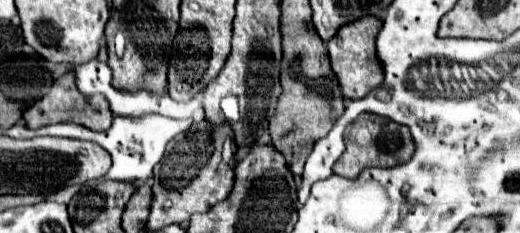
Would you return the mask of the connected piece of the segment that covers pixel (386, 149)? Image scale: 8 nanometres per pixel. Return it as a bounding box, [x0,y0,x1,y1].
[332,114,414,178]

